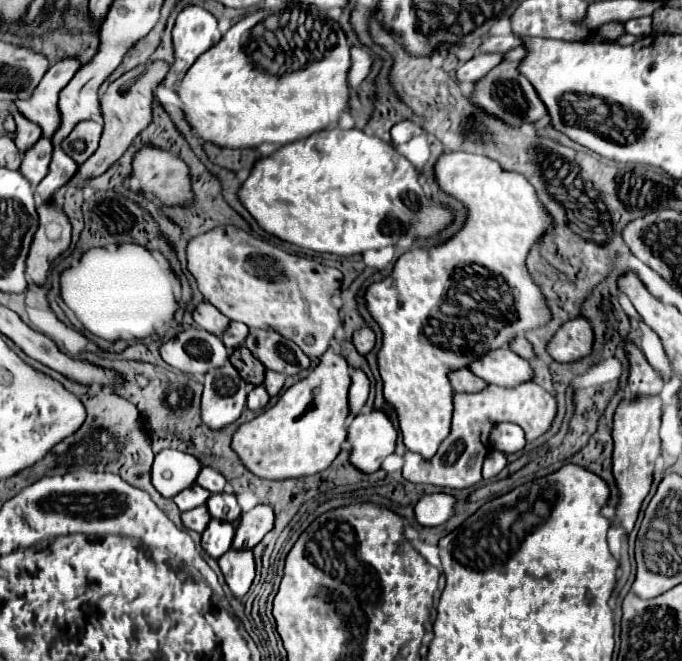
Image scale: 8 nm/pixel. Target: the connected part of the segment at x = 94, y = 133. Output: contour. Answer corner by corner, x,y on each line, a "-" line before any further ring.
93,120
79,122
73,132
61,142
61,148
67,156
71,156
77,164
83,164
95,150
101,138
103,126

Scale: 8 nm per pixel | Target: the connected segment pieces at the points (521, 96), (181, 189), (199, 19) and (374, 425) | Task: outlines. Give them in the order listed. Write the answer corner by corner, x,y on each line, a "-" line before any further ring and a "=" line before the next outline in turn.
501,62
499,66
495,66
495,70
491,70
491,74
487,74
485,78
481,78
477,82
477,90
473,92
471,100
475,104
483,106
483,110
487,110
489,114
495,114
511,124
537,122
547,116
547,108
541,102
539,94
527,82
527,78
519,72
519,62
=
145,146
135,154
133,174
141,182
141,190
157,196
163,204
189,204
191,184
189,168
171,152
=
187,6
175,22
173,28
173,50
175,58
185,62
189,68
205,50
221,40
217,30
217,20
213,14
199,6
=
371,410
351,420
347,440
351,442
351,464
361,472
375,472
395,450
397,430
385,410

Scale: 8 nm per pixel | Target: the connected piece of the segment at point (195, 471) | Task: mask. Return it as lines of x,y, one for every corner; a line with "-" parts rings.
161,450
155,456
151,470
153,486
161,496
173,498
181,490
195,484
201,468
203,466
191,454
179,450

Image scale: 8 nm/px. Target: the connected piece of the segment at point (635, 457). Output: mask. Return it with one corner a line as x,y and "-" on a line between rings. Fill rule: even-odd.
659,396
623,400
615,412
613,478
615,478
617,490
621,492
619,506
615,508
615,520
625,530
625,534
629,534
633,530
641,504
643,504
645,496
649,494
649,488
653,482
653,468
655,468
655,460
659,456
659,442
661,442
659,424
661,424
661,398

